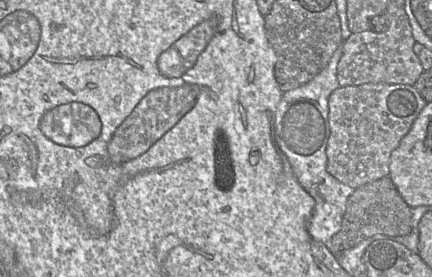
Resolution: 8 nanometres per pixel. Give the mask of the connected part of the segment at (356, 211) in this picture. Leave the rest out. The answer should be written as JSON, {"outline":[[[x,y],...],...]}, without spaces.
{"outline":[[[389,176],[382,177],[356,189],[349,196],[341,229],[331,239],[334,250],[350,249],[376,235],[378,239],[394,240],[412,231],[412,208],[405,203]]]}

